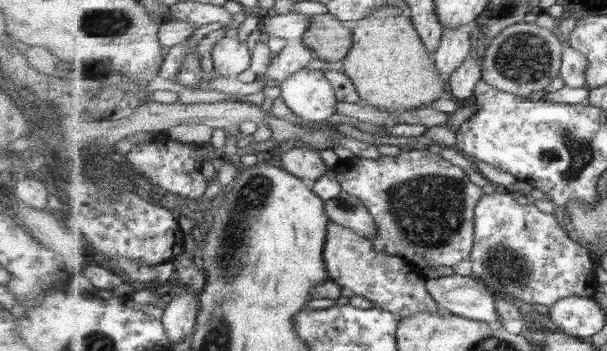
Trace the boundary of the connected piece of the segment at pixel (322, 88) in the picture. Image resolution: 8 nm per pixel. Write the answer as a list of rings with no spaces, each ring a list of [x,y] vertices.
[[[303,69],[280,84],[280,96],[304,125],[320,126],[337,113],[337,93],[321,69]]]

